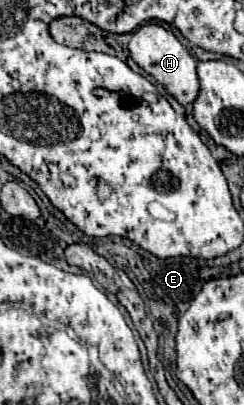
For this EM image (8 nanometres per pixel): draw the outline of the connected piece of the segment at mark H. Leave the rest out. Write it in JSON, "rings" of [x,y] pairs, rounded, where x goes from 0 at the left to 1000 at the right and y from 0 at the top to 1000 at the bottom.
{"rings":[[[602,57],[545,81],[529,101],[529,126],[545,151],[570,165],[586,165],[652,210],[668,210],[750,264],[783,259],[807,244],[816,235],[816,195],[799,175],[807,151],[783,141],[783,131],[734,106],[734,96],[701,77],[668,72],[643,57]]]}

